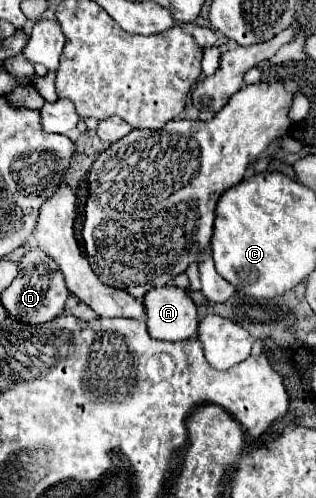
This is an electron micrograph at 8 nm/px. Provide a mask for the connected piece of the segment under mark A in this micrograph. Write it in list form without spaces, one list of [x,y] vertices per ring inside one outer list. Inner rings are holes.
[[[155,287],[145,295],[147,331],[159,341],[183,341],[197,335],[197,307],[179,287]]]

